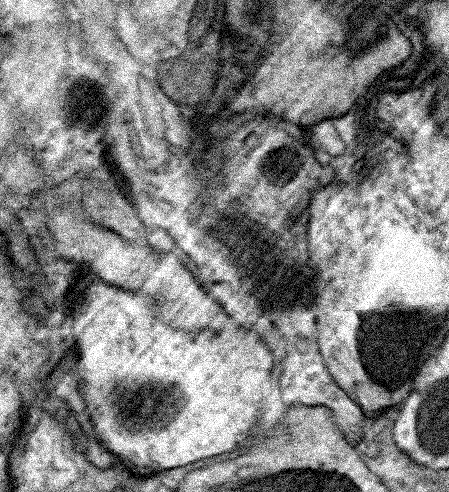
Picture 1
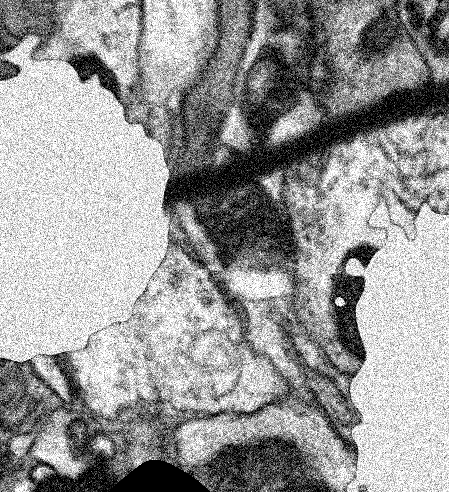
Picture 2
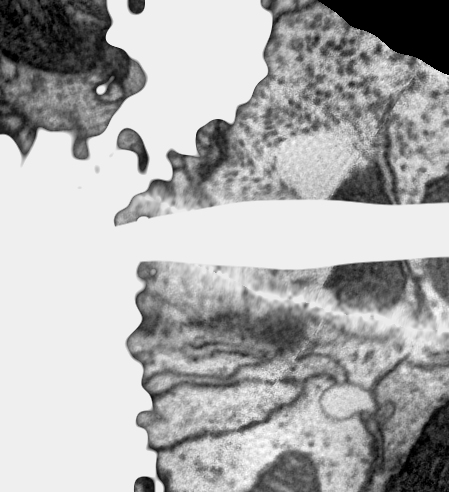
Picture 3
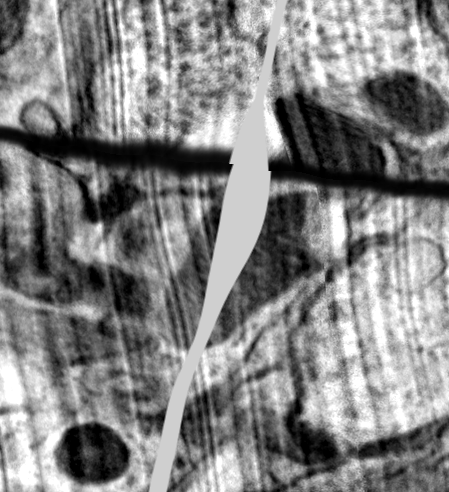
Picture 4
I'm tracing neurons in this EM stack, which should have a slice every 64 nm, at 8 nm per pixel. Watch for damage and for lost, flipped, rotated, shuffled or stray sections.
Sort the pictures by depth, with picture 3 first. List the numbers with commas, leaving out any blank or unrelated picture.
3, 1, 4, 2

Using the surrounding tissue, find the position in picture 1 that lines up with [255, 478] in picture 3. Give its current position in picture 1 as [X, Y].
[139, 372]

